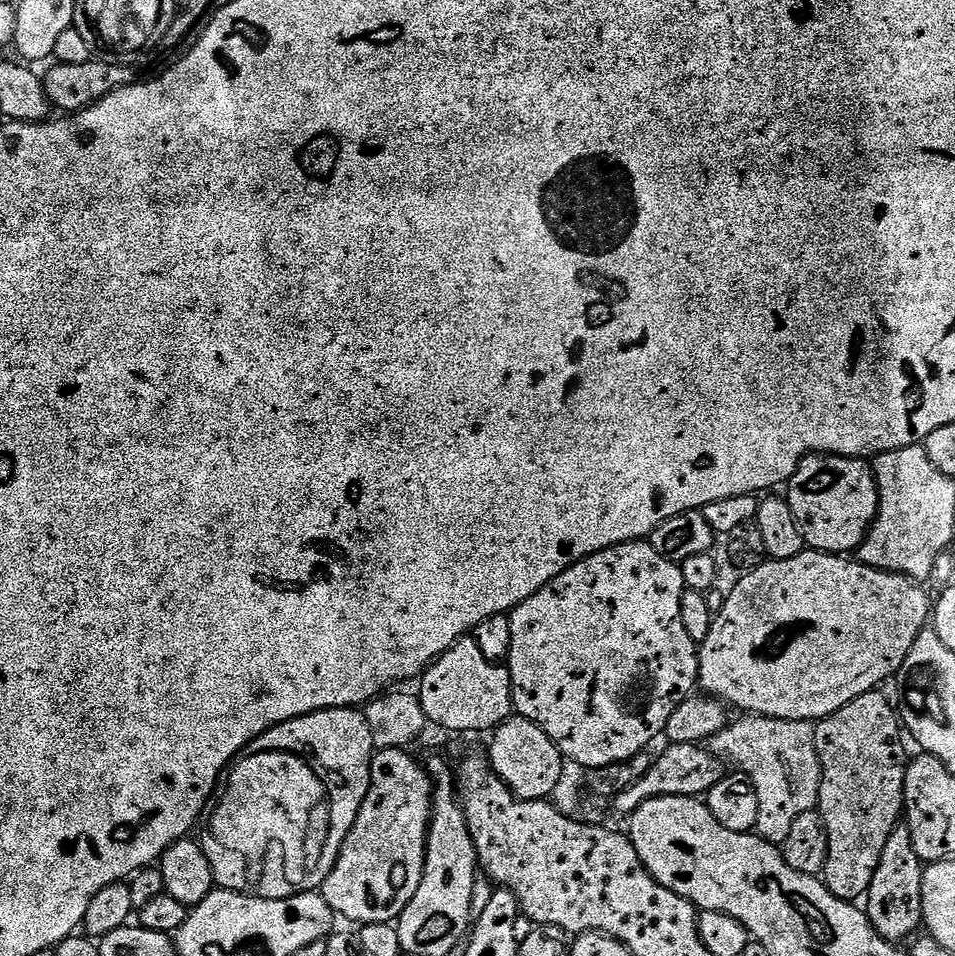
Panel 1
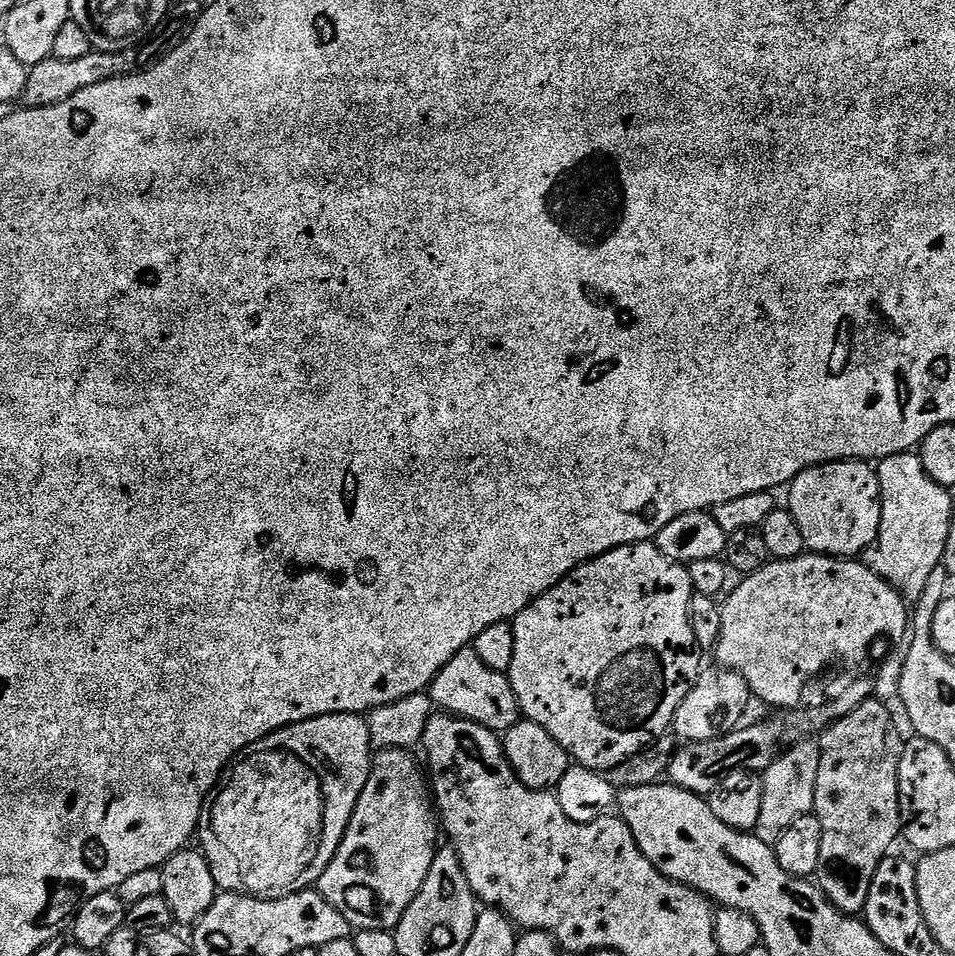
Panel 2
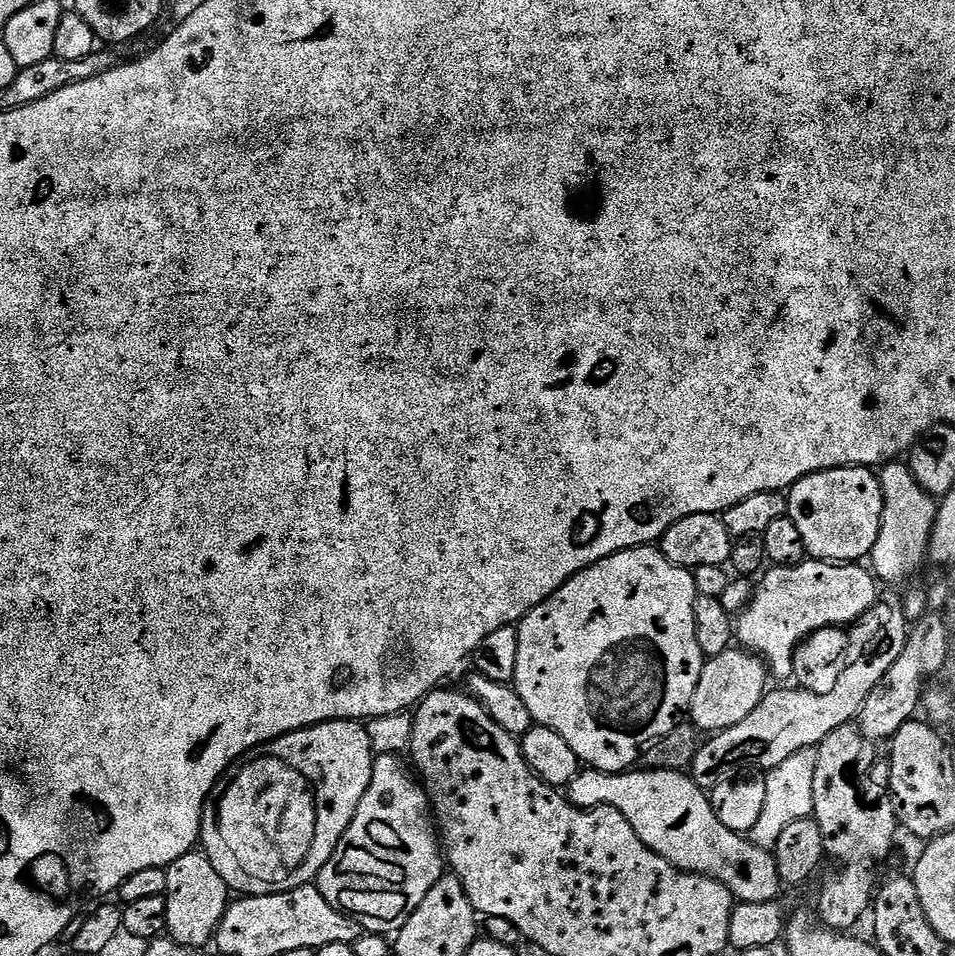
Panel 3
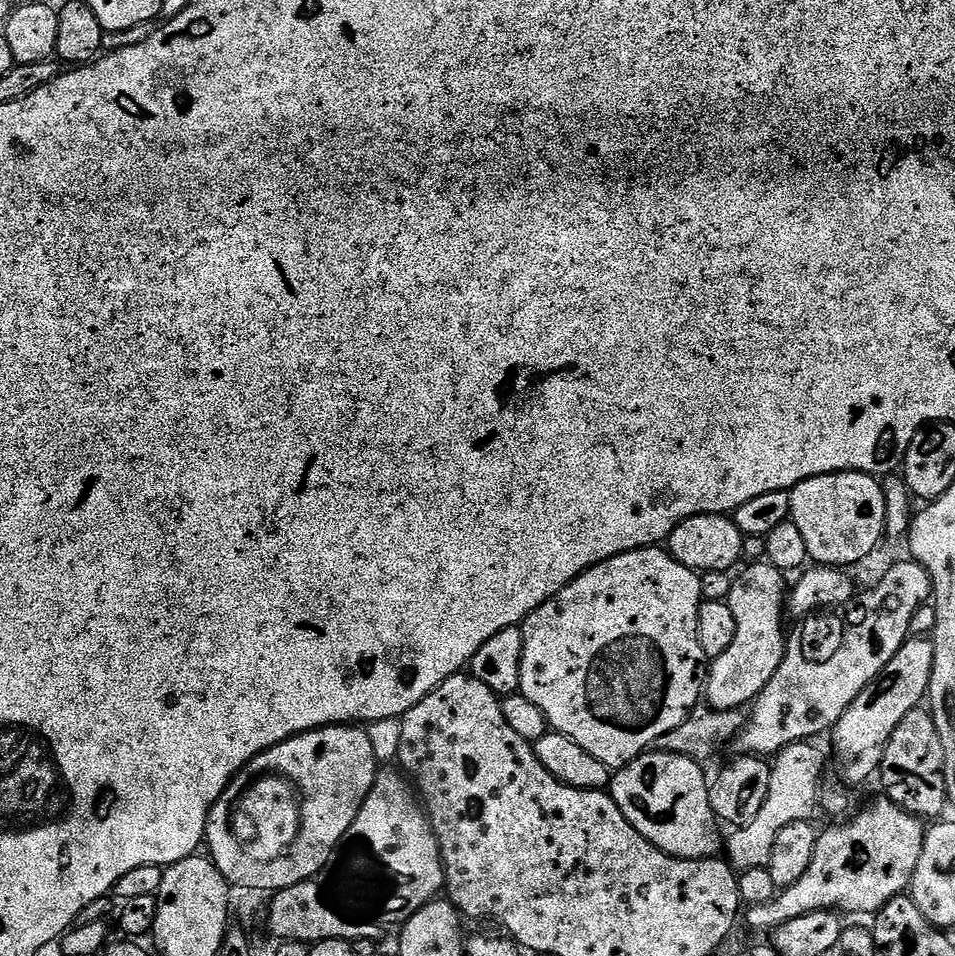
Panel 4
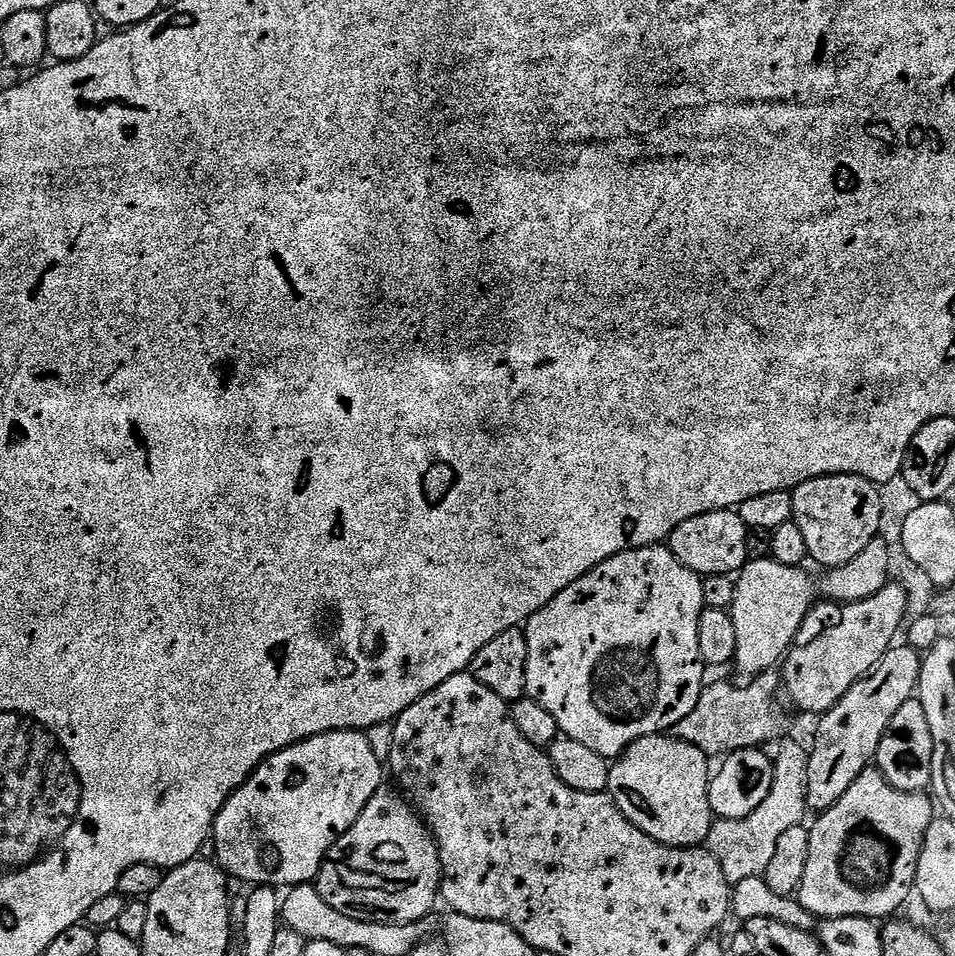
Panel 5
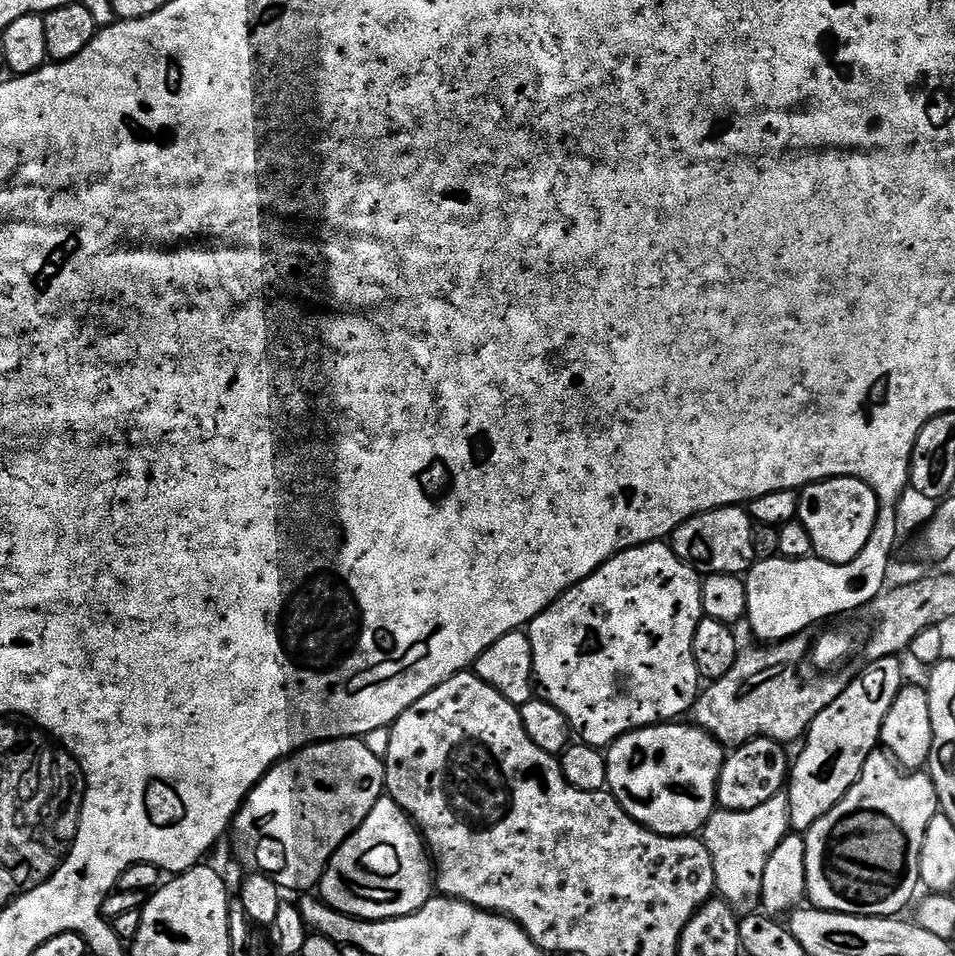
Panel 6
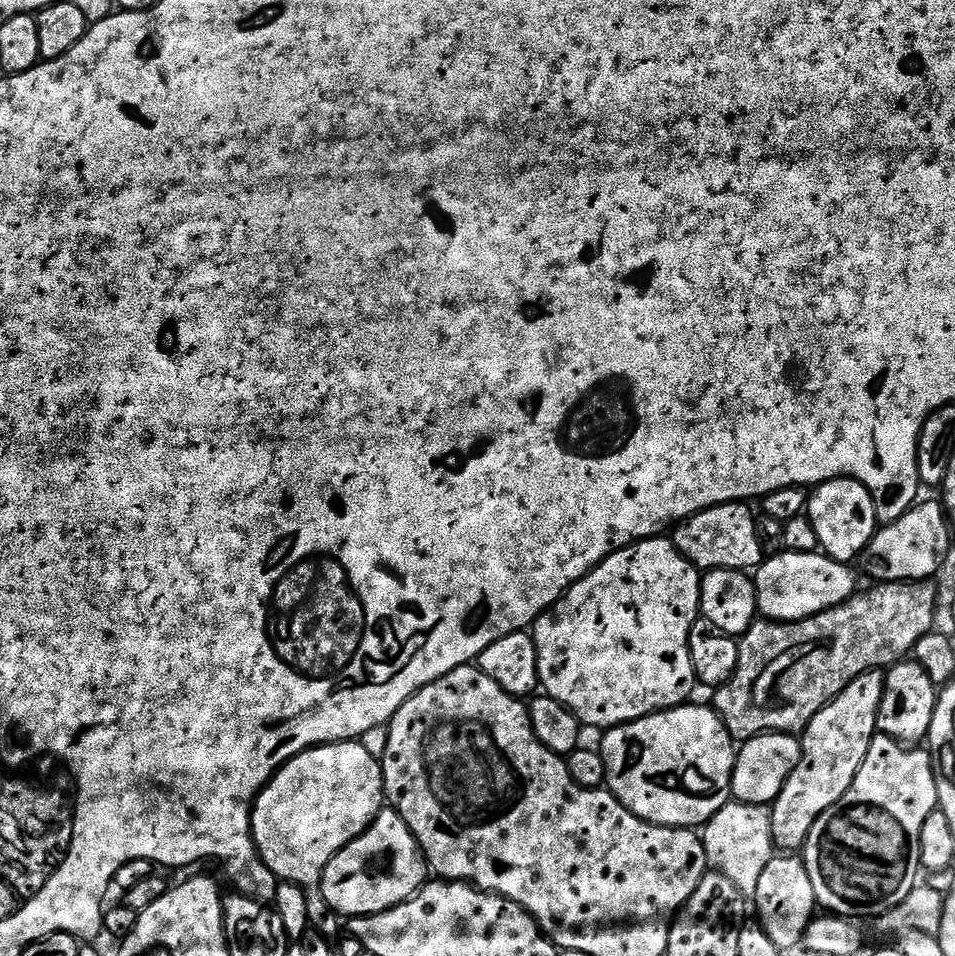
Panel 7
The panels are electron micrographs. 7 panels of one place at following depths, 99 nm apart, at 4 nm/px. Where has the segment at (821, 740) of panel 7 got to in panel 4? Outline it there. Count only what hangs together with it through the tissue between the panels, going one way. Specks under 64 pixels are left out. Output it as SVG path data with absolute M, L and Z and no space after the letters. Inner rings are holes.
M913 635L904 641L898 654L890 658L886 670L838 718L830 739L836 743L836 752L844 763L844 776L852 784L860 784L868 775L875 773L880 766L880 755L888 745L890 734L915 708L925 703L930 686L931 671L934 668L934 646L931 639L923 635Z

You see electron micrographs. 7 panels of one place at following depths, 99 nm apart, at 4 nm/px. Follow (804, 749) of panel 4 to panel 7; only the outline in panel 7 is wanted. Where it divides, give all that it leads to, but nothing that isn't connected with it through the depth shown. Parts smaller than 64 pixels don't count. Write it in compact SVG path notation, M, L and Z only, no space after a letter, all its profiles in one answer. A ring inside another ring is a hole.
M729 802L703 825L702 839L709 869L726 874L744 897L755 897L758 881L774 855L771 807Z

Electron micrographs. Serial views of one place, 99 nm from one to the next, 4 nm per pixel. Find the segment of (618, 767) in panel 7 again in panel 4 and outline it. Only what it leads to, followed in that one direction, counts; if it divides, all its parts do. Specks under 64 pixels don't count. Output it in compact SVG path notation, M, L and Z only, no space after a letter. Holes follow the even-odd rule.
M659 750L646 751L611 777L612 801L616 803L618 810L622 810L622 814L626 814L630 826L634 826L634 830L638 830L638 834L642 834L642 838L649 840L658 850L674 858L687 860L710 860L719 857L722 852L721 825L710 802L709 777L704 777L700 768L703 767L697 761L682 754Z

